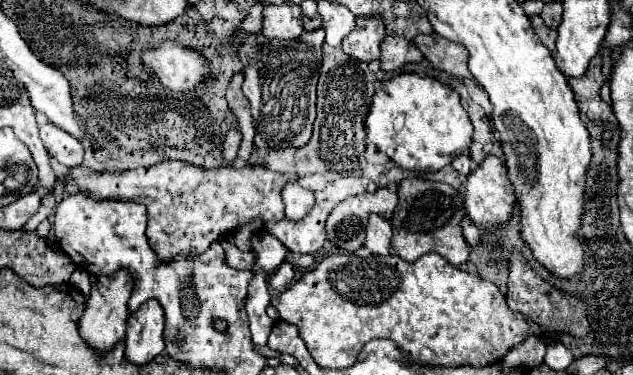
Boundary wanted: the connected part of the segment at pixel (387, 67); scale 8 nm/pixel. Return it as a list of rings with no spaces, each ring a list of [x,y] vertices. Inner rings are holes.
[[[387,35],[381,43],[381,69],[383,71],[395,71],[397,67],[403,67],[405,63],[417,63],[423,55],[415,47],[413,41],[407,41],[405,37],[391,37]]]

